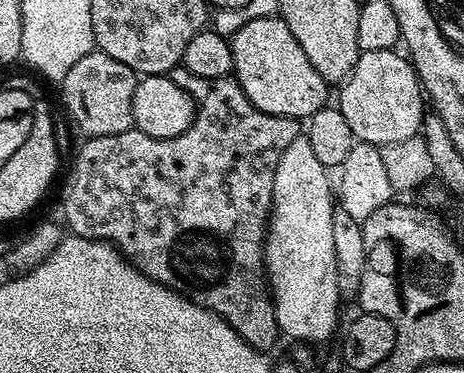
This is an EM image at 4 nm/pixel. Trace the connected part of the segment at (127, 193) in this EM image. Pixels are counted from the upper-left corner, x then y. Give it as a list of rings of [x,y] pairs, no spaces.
[[[178,65],[170,72],[170,77],[178,88],[182,88],[196,106],[196,118],[182,136],[173,138],[156,138],[156,146],[152,150],[128,150],[128,138],[114,138],[112,136],[98,136],[81,141],[80,151],[76,154],[76,163],[72,166],[72,183],[64,194],[64,218],[67,229],[78,238],[95,238],[101,242],[110,242],[125,258],[129,259],[140,273],[158,284],[180,291],[185,298],[194,304],[214,312],[219,318],[224,318],[242,336],[246,344],[250,344],[255,350],[261,352],[271,351],[276,338],[281,337],[280,325],[276,319],[276,309],[270,297],[269,287],[266,285],[266,271],[264,268],[264,239],[266,227],[272,213],[272,193],[274,192],[274,172],[278,168],[280,153],[290,144],[294,144],[296,138],[301,137],[302,126],[295,118],[286,116],[274,116],[254,108],[242,92],[239,82],[235,77],[219,78],[218,80],[206,80],[206,76],[194,76],[194,72],[187,70],[184,65]]]

